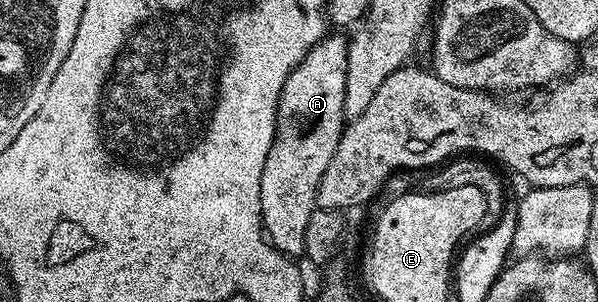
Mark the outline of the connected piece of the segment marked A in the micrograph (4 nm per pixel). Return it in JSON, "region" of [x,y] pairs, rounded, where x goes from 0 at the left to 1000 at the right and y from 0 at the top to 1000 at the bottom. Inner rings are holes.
{"region":[[[545,113],[490,222],[467,308],[463,437],[440,533],[433,666],[445,795],[485,851],[508,848],[513,732],[520,732],[520,705],[530,685],[530,623],[570,464],[579,404],[574,308],[580,281],[582,172],[579,119]]]}

